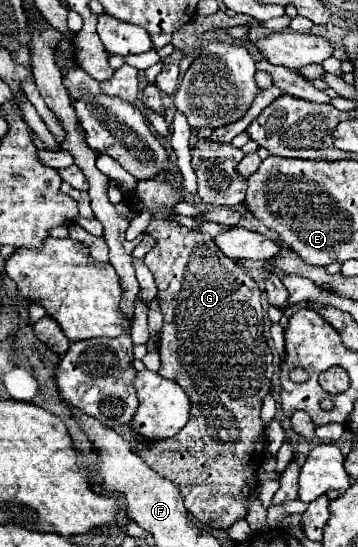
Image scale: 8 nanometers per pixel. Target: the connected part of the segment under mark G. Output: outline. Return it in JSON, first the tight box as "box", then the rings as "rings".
{"box":[122,175,272,529],"rings":[[[166,175],[138,181],[126,195],[126,201],[137,212],[150,211],[152,219],[146,227],[146,235],[156,239],[156,245],[144,257],[144,265],[156,279],[158,299],[164,317],[158,353],[162,357],[160,375],[172,379],[186,391],[190,399],[190,419],[184,429],[170,441],[156,441],[140,445],[128,425],[124,425],[122,437],[134,445],[134,453],[146,461],[158,475],[170,479],[182,493],[186,511],[204,525],[216,529],[228,529],[234,521],[246,517],[248,495],[256,485],[256,469],[264,459],[264,427],[260,421],[260,409],[266,393],[272,387],[272,353],[264,339],[260,289],[256,281],[234,261],[230,261],[206,233],[196,233],[178,225],[172,215],[172,207],[180,203],[180,193],[172,183],[164,181]]]}

